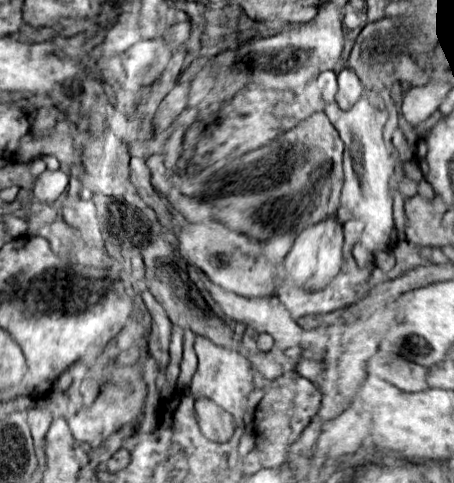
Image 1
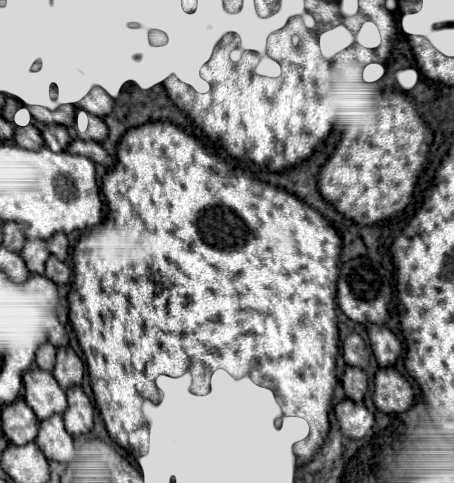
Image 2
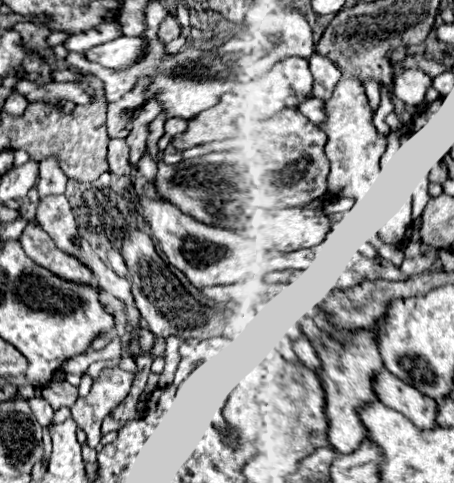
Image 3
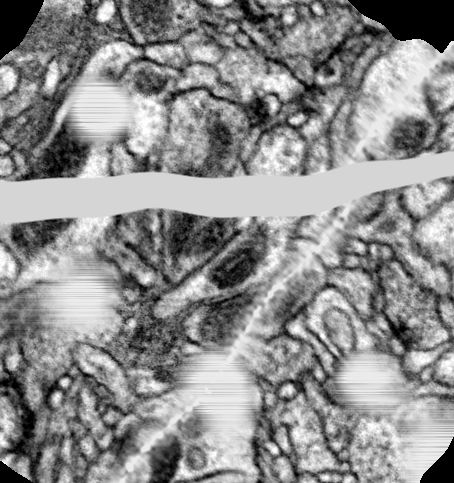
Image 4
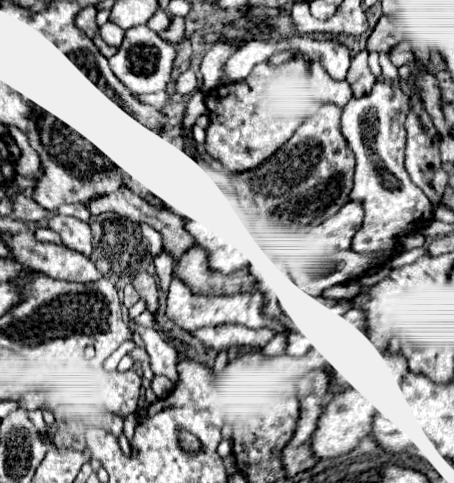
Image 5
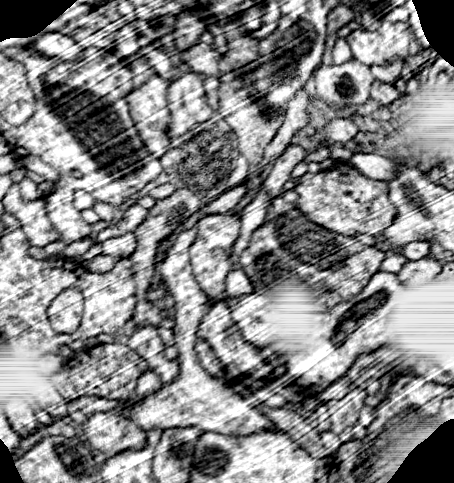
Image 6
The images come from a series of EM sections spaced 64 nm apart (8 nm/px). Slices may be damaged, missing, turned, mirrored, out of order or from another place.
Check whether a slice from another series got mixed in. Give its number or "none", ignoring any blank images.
2

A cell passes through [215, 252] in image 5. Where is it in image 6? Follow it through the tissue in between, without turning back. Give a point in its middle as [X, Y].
[252, 215]

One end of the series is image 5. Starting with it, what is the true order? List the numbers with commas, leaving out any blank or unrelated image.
5, 6, 1, 3, 4

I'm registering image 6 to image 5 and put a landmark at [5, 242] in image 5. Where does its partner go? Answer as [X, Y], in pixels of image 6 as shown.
[139, 33]

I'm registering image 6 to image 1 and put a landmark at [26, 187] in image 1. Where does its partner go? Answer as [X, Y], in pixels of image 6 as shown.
[177, 34]

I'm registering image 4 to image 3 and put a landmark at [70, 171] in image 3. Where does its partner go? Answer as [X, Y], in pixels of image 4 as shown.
[104, 348]

